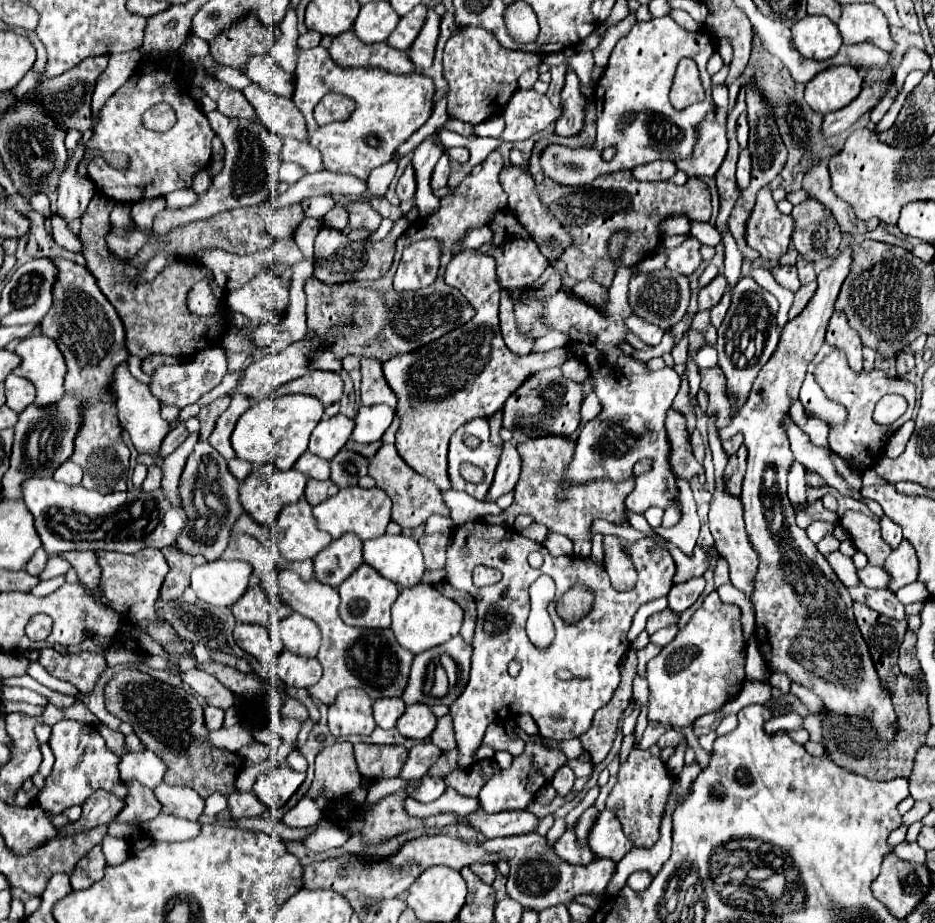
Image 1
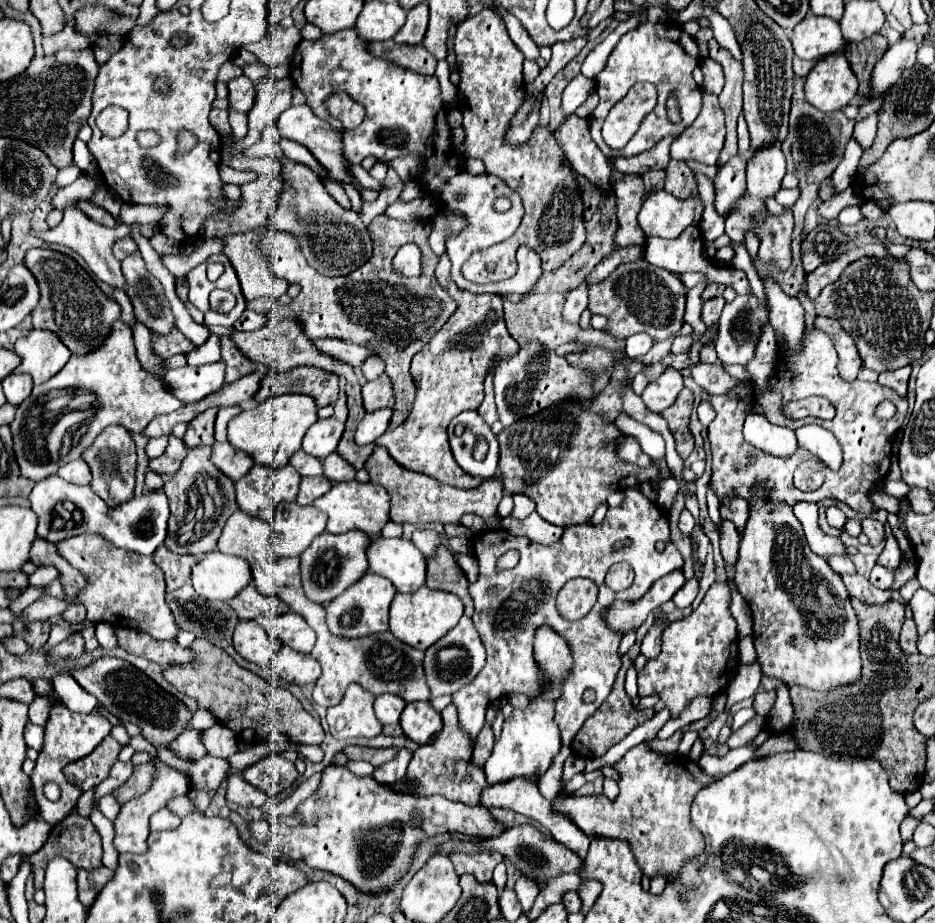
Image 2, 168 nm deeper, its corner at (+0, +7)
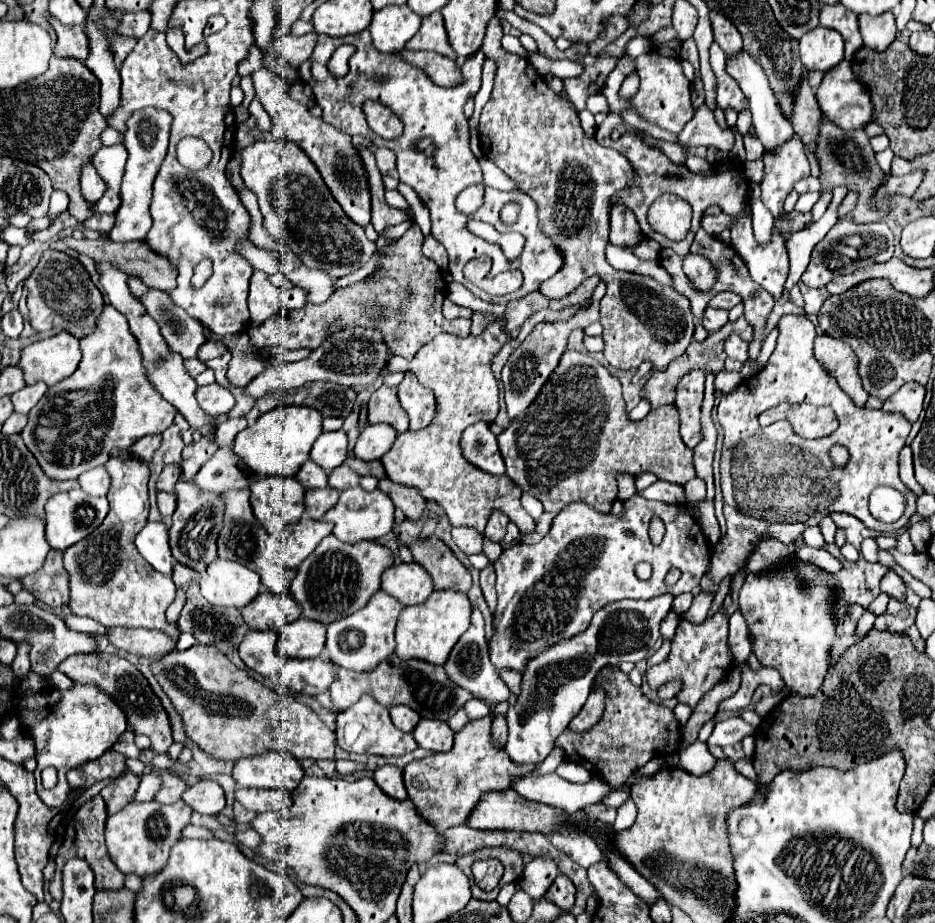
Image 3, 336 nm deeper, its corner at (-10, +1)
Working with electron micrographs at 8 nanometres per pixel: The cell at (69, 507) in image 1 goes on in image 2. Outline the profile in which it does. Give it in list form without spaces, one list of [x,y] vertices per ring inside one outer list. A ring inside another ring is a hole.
[[[48,476],[36,482],[30,494],[30,502],[32,510],[38,516],[38,538],[44,538],[48,542],[60,542],[82,532],[100,532],[106,534],[106,538],[118,548],[140,552],[144,556],[152,556],[154,550],[164,542],[166,524],[170,516],[164,490],[146,492],[110,510],[90,486],[68,484],[60,476]]]

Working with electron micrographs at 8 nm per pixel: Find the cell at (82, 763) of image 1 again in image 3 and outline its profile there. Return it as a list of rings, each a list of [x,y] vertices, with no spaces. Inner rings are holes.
[[[74,684],[72,690],[52,690],[48,694],[32,694],[32,698],[18,698],[8,704],[8,712],[20,710],[20,724],[36,742],[36,760],[38,760],[38,796],[48,806],[64,806],[70,802],[70,786],[66,782],[66,772],[88,760],[100,758],[110,750],[118,736],[128,728],[124,712],[108,698],[100,694],[94,686]],[[44,768],[56,768],[58,784],[52,790],[44,790],[40,784],[40,772]]]

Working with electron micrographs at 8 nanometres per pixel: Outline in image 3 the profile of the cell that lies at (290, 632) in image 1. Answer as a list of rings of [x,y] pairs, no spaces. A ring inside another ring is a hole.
[[[298,618],[278,632],[276,650],[290,658],[316,658],[324,650],[326,626],[316,620]]]

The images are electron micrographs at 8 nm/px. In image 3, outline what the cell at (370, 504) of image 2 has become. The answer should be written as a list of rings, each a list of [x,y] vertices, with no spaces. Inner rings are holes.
[[[356,486],[356,488],[348,488],[344,492],[340,492],[340,500],[336,502],[336,506],[332,506],[326,514],[324,514],[326,522],[334,524],[334,536],[338,540],[344,540],[348,544],[356,544],[360,540],[376,540],[380,536],[386,536],[388,532],[392,532],[394,526],[394,504],[390,500],[388,494],[384,494],[382,490],[374,490],[374,492],[366,492],[364,488]]]

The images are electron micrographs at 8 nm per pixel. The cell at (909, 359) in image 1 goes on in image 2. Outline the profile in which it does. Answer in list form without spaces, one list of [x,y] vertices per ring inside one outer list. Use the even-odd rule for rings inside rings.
[[[904,366],[904,368],[896,370],[896,372],[882,372],[882,374],[878,376],[878,384],[896,390],[898,396],[906,396],[910,372],[912,372],[912,366]]]

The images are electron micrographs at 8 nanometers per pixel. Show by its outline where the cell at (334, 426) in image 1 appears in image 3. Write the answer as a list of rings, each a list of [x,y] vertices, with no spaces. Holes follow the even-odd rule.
[[[344,430],[336,432],[324,432],[312,446],[310,458],[322,466],[326,472],[332,472],[336,466],[340,466],[346,460],[348,452],[348,438]]]

